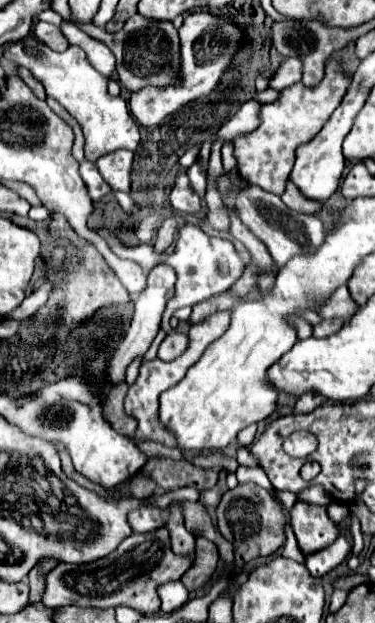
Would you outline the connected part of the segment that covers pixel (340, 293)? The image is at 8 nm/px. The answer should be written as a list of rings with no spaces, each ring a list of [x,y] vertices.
[[[339,286],[319,308],[319,316],[321,318],[345,318],[345,322],[349,322],[349,318],[355,312],[355,302],[349,296],[347,286]]]

